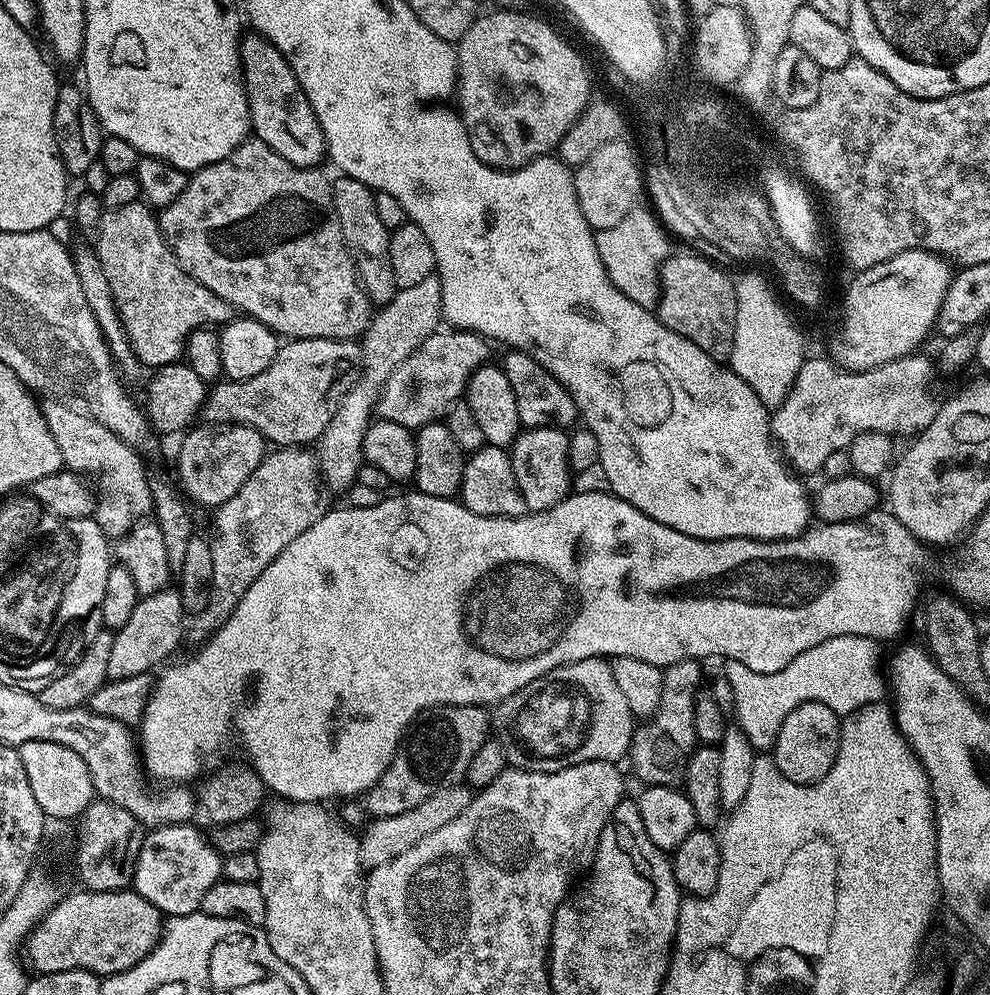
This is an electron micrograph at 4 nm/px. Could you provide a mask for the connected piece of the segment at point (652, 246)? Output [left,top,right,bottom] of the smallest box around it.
[596,206,669,310]

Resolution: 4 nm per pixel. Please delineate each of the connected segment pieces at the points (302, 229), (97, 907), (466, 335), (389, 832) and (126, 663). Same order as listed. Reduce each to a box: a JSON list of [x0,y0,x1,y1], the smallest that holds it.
[[158,138,374,340],[26,890,164,978],[374,330,489,430],[358,783,473,870],[108,586,186,680]]

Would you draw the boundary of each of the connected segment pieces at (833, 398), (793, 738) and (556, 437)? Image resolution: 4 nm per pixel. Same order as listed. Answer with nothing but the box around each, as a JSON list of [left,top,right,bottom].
[[770,355,938,473],[774,702,841,784],[510,428,574,512]]

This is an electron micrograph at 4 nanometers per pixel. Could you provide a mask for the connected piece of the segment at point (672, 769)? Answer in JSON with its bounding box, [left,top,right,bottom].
[630,660,701,785]

